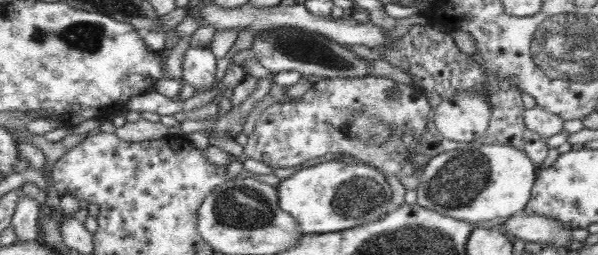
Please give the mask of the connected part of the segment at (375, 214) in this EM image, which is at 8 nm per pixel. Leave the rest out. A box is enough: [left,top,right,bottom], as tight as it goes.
[276,159,396,234]

